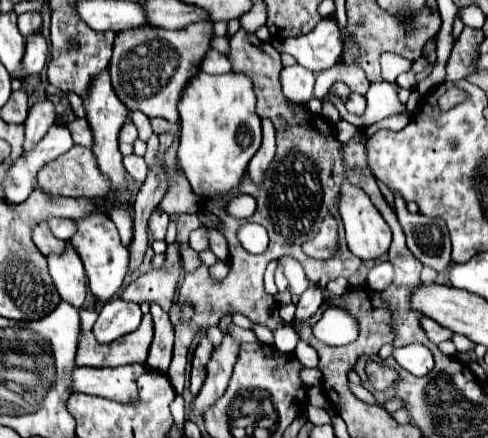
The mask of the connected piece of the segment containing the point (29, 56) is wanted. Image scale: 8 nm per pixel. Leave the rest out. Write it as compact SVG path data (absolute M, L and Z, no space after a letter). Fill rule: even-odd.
M31 33L27 39L27 51L25 51L25 59L23 59L23 67L29 75L37 75L43 71L43 67L49 61L49 43L45 39L45 35L39 33Z

